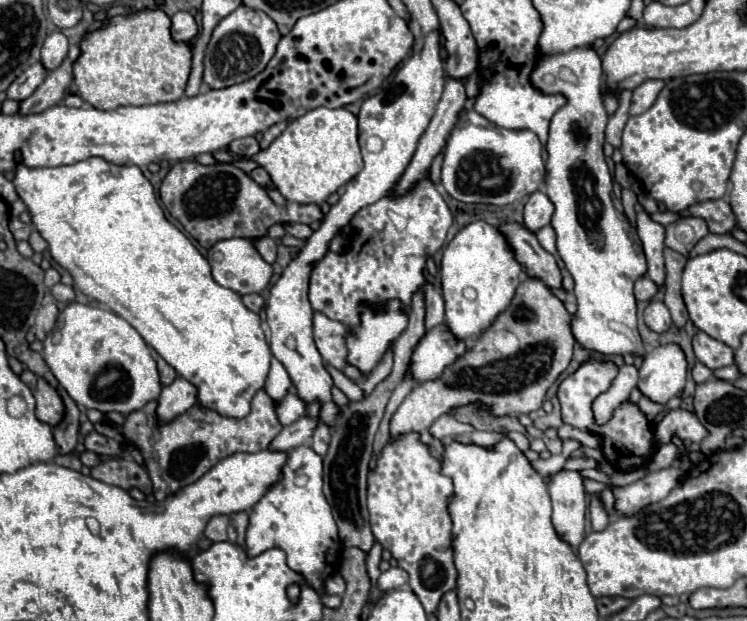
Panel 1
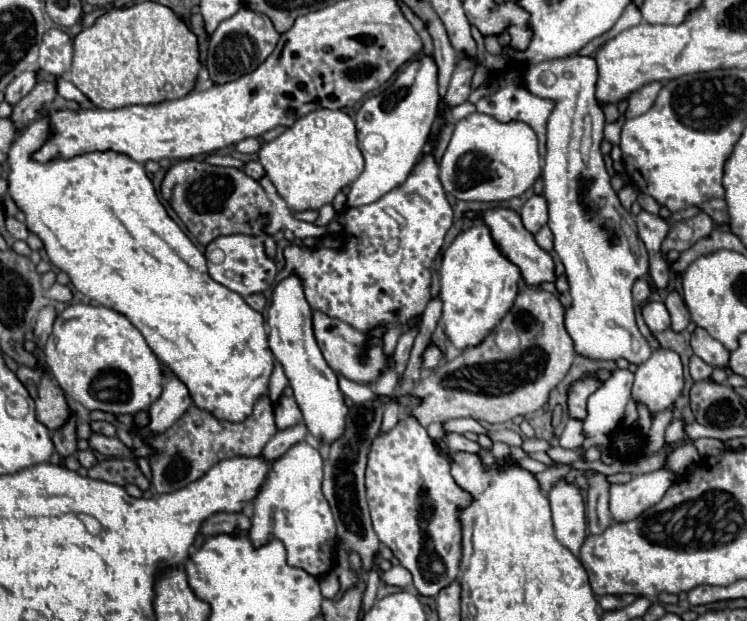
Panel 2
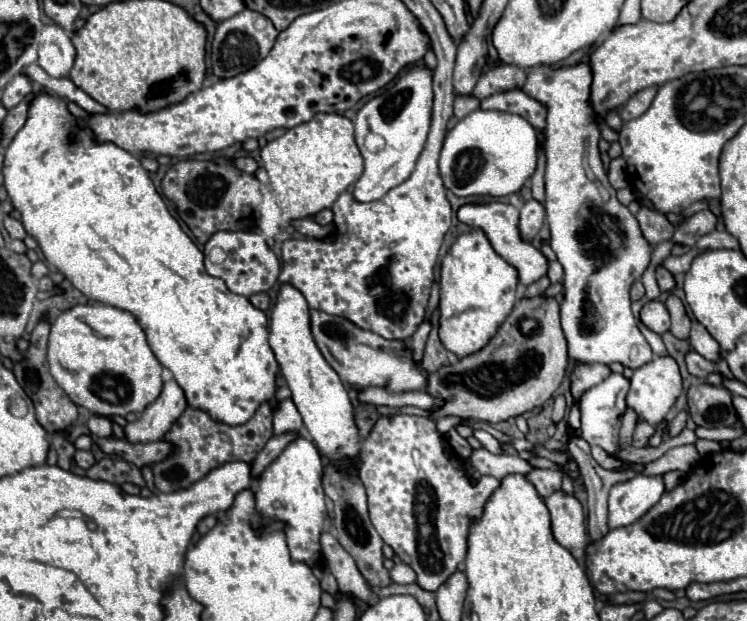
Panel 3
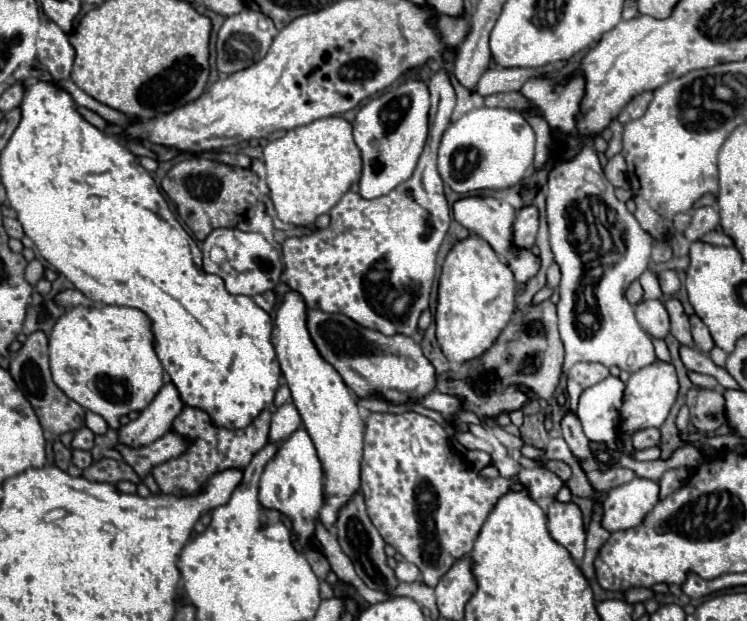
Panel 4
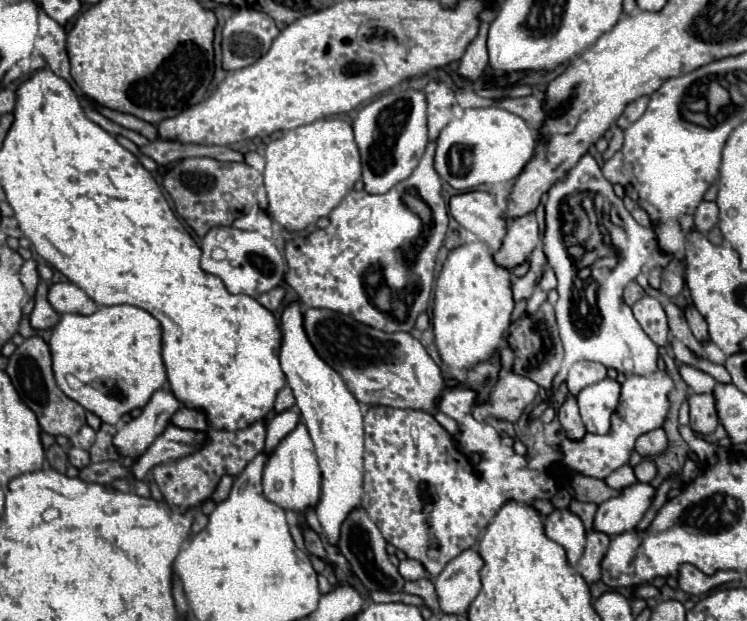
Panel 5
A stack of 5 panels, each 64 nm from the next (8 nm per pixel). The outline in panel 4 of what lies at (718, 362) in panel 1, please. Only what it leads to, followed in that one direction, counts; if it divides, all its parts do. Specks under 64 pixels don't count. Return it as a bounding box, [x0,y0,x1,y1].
[690,316,716,354]

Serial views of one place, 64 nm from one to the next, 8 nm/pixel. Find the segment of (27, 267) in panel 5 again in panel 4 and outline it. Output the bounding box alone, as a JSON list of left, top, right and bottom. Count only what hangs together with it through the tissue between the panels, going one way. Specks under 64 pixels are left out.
[26,260,44,284]

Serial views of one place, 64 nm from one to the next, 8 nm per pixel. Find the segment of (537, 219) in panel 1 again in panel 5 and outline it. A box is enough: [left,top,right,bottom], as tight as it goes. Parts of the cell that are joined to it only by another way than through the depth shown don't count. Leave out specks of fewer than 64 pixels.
[494,212,540,270]

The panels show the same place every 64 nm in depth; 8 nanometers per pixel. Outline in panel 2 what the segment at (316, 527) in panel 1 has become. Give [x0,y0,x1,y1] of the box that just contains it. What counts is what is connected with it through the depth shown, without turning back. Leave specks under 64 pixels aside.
[248,442,336,578]

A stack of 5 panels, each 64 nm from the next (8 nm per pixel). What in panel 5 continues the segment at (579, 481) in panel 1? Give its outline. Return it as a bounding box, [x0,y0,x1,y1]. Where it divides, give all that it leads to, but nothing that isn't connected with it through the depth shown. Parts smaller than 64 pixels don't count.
[544,508,586,566]

